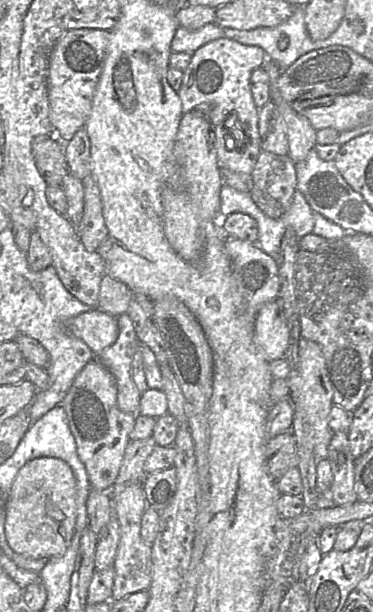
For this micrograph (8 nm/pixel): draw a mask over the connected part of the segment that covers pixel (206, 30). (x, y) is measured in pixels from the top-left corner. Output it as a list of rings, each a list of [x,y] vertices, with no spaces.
[[[208,23],[203,27],[190,30],[179,26],[171,41],[171,52],[186,52],[193,54],[205,44],[224,37],[224,28],[217,23]]]

